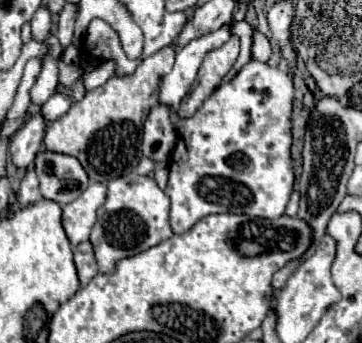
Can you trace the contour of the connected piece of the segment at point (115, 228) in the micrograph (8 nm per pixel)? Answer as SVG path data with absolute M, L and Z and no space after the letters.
M130 173L108 183L106 203L98 209L98 221L92 227L90 241L94 245L96 261L102 273L114 271L114 263L124 257L132 257L148 247L154 247L170 239L172 227L168 221L170 197L158 187L154 177Z

